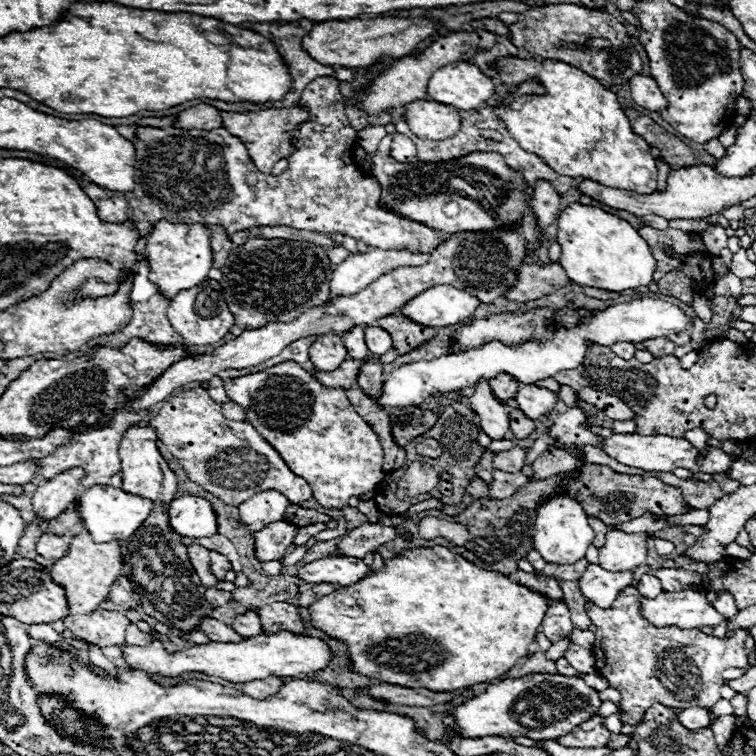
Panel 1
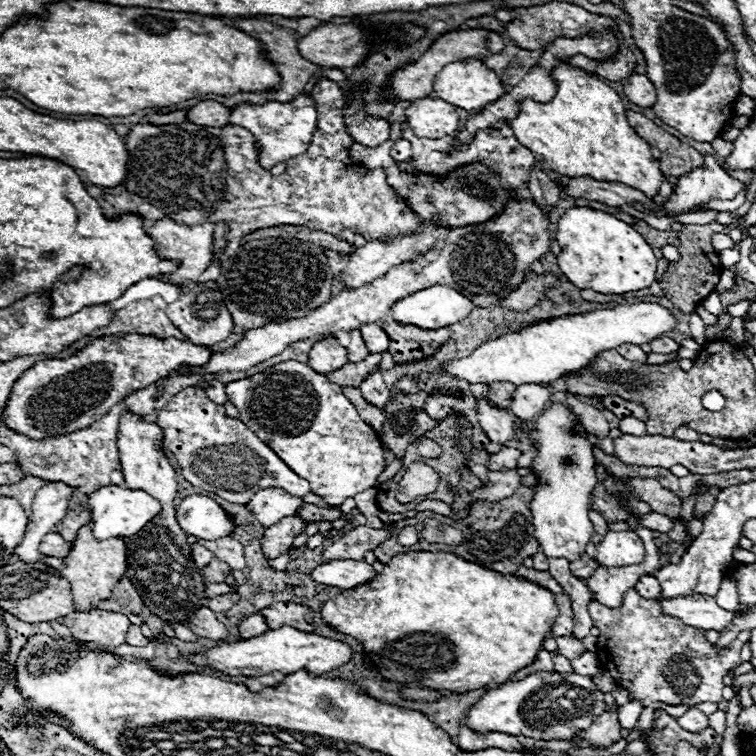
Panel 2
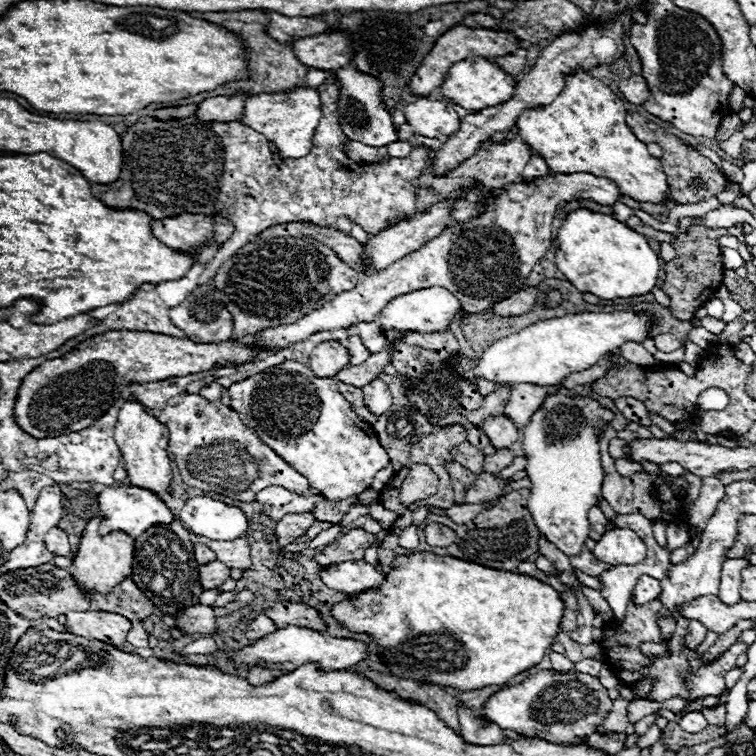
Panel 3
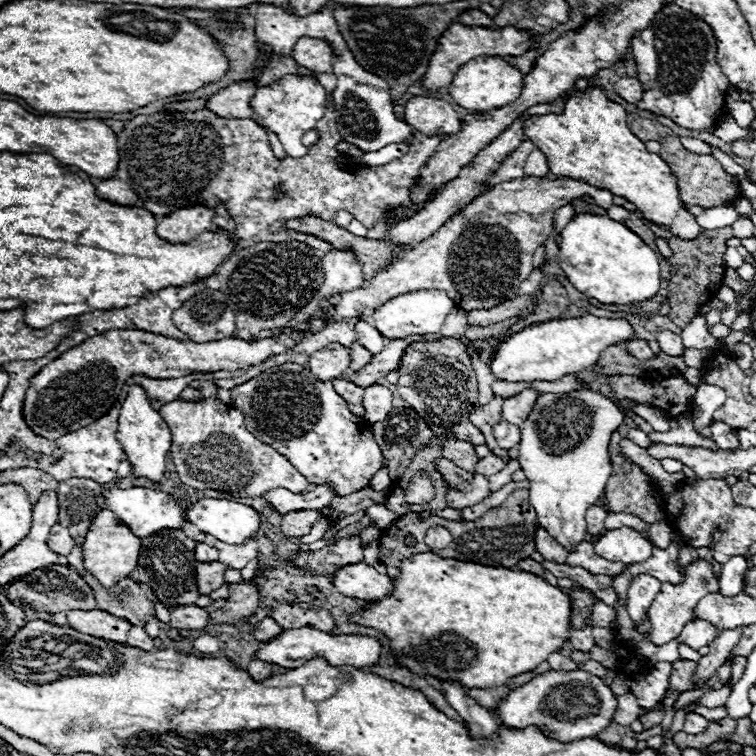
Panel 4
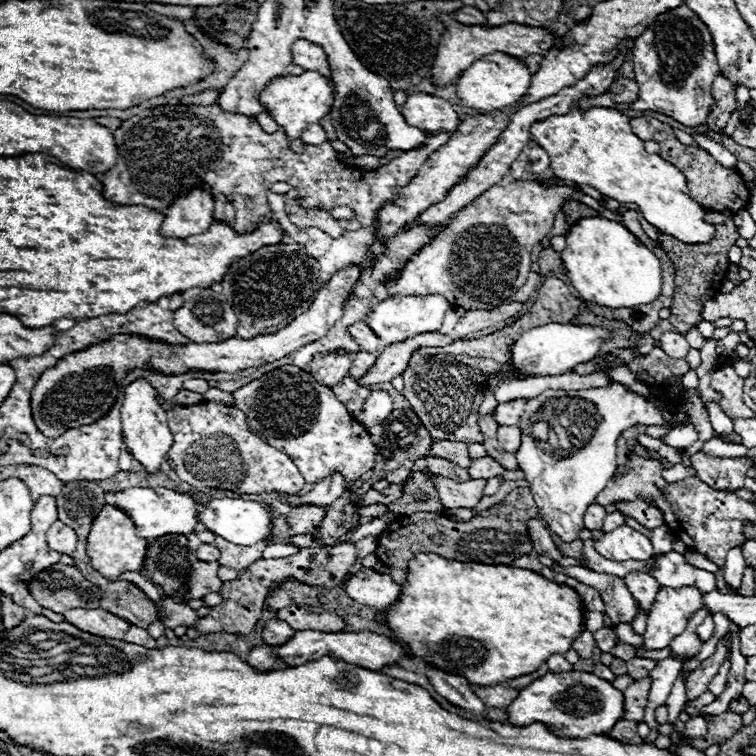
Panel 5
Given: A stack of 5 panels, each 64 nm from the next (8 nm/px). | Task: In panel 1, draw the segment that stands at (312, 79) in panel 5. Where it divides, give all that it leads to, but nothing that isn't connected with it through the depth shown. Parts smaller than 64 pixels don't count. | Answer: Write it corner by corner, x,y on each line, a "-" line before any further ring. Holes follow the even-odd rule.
302,106
270,108
270,110
262,110
262,112
246,112
246,114
222,112
222,128
226,128
230,134
234,134
242,140
242,144
246,146
254,166
262,174
270,174
272,166
280,158
288,158
292,154
292,146
288,142
288,136
300,122
306,122
306,120
308,120
308,112

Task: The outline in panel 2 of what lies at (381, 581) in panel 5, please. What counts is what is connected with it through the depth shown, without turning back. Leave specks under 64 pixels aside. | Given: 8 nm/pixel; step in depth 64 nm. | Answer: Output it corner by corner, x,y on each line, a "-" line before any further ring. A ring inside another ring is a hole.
330,560
310,570
312,580
326,586
338,586
342,590
366,584
374,578
374,574
376,570
364,560

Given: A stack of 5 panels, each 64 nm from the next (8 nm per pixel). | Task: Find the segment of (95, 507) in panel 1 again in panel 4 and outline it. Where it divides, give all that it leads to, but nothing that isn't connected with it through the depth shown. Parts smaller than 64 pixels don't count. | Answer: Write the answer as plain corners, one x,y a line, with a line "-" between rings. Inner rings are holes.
110,488
104,490
104,498
106,498
106,506
108,510
114,512
116,520
120,520
122,524
126,524
134,536
144,538
146,534
154,534
158,530
164,528
182,528
184,520
184,508
186,506
178,506
176,498
166,494
166,492
158,492
158,490
150,490
150,488
130,488
130,490
120,490
120,488
-
200,498
192,502
186,508
186,518
200,532
228,544
242,544
252,538
260,526
260,516
256,510
218,498

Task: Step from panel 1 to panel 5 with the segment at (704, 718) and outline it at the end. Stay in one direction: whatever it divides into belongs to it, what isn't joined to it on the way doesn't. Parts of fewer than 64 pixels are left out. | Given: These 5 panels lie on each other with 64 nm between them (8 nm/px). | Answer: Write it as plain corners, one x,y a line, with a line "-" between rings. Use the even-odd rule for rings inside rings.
690,716
690,720
686,722
684,734
690,738
698,738
706,734
706,720
702,716

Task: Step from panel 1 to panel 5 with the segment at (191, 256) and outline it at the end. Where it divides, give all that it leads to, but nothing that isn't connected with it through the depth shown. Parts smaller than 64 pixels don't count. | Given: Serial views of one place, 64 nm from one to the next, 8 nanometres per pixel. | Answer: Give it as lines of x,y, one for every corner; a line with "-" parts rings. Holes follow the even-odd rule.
194,188
180,196
168,210
160,226
160,234
166,238
188,238
206,232
214,218
214,200
208,188

